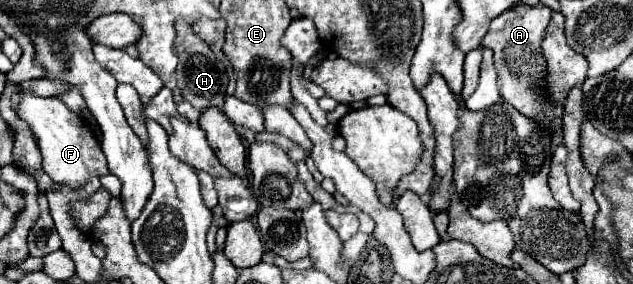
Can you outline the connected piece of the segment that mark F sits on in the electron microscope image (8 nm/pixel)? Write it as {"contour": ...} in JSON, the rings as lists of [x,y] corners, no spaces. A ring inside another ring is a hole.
{"contour":[[[19,91],[19,105],[17,115],[29,125],[37,147],[43,157],[43,171],[57,183],[71,183],[71,187],[79,187],[87,175],[107,175],[107,163],[103,159],[103,151],[99,151],[99,141],[95,139],[95,131],[79,119],[65,103],[57,99],[37,97],[31,91]]]}

